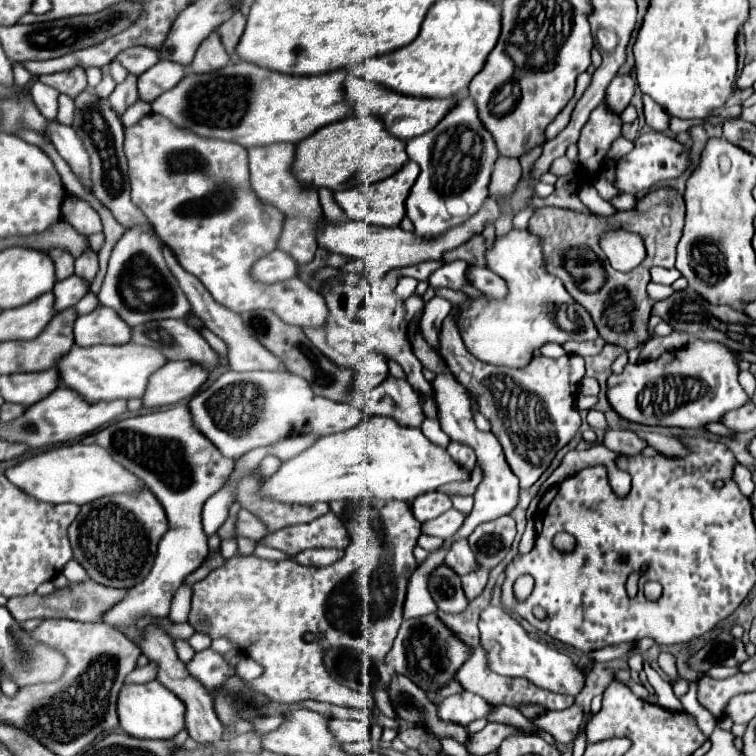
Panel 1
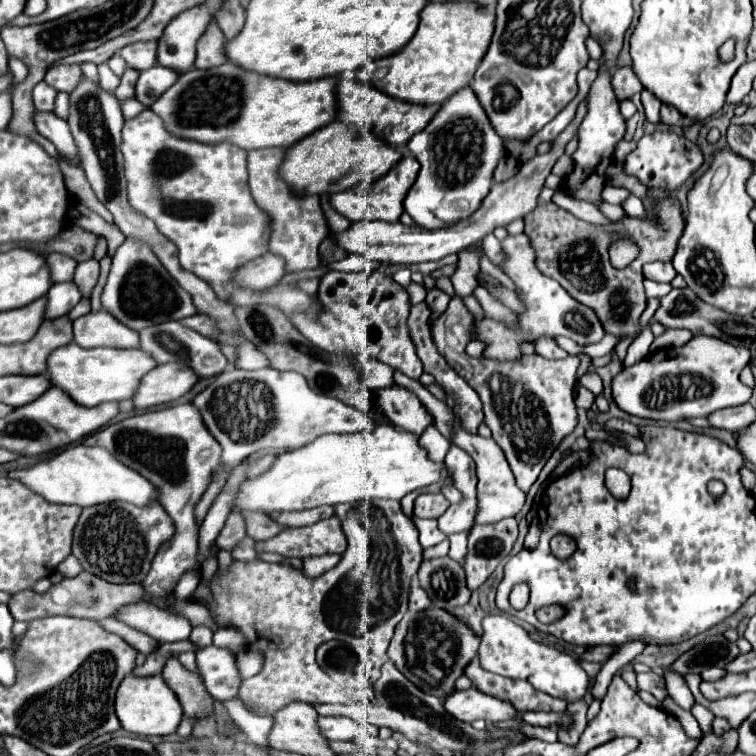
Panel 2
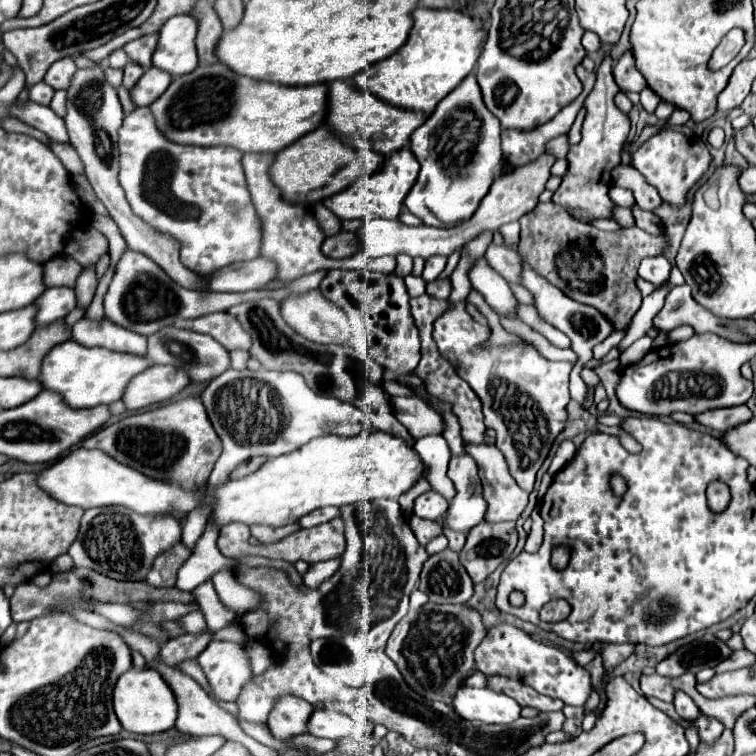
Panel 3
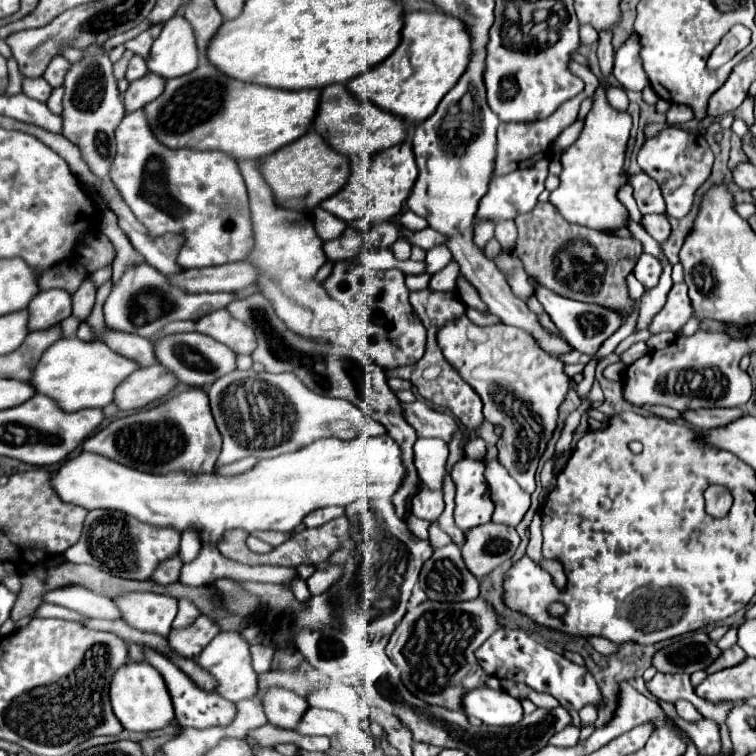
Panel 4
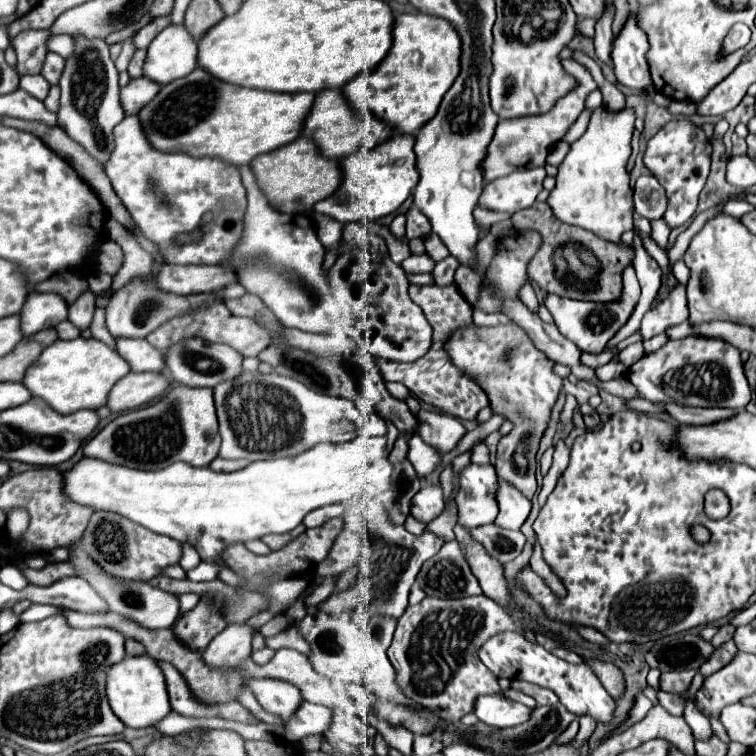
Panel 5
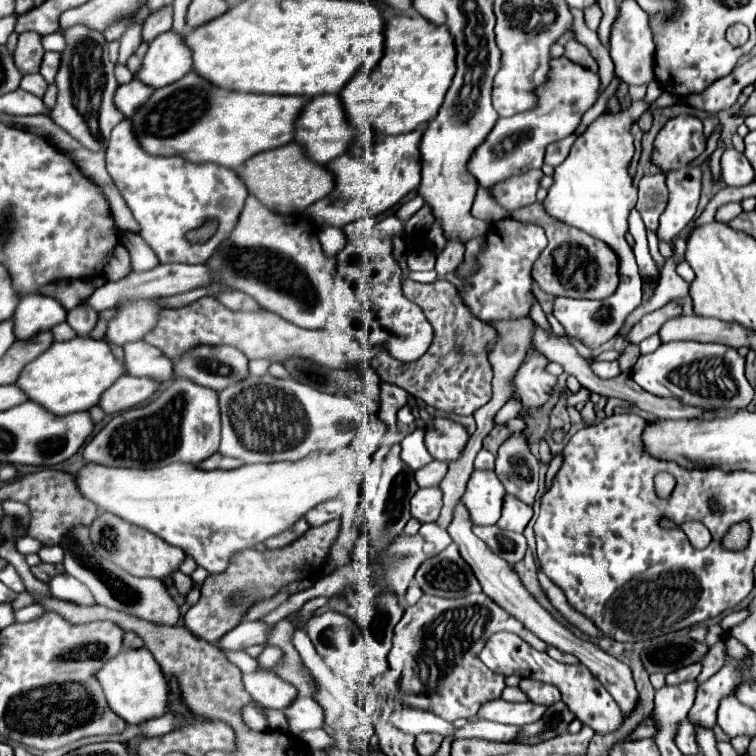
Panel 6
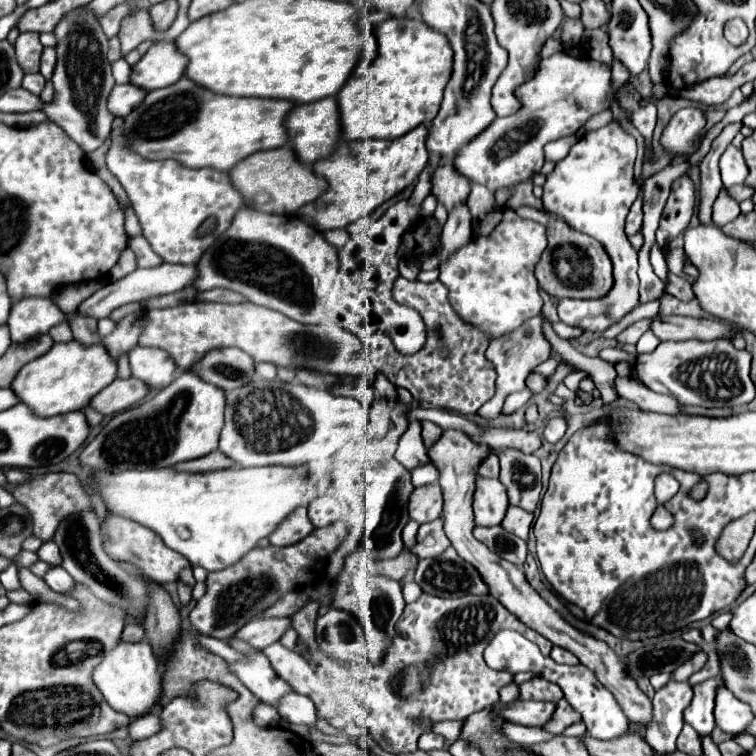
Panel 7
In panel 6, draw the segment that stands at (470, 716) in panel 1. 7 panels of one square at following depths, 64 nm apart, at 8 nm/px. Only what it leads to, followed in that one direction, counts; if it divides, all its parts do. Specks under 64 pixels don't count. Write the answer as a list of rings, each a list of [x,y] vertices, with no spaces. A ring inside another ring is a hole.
[[[498,698],[498,700],[484,704],[484,708],[480,708],[478,716],[484,720],[526,726],[526,724],[538,722],[546,714],[546,710],[548,710],[548,706],[544,706],[544,704],[534,704],[534,702],[512,704],[512,702]]]

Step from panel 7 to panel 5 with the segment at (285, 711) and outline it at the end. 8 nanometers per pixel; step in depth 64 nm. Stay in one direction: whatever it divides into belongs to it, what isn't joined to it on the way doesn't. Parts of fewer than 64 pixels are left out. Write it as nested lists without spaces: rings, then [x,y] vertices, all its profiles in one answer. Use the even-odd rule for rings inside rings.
[[[304,700],[286,722],[286,740],[296,742],[308,734],[324,734],[330,728],[330,716],[326,706]]]

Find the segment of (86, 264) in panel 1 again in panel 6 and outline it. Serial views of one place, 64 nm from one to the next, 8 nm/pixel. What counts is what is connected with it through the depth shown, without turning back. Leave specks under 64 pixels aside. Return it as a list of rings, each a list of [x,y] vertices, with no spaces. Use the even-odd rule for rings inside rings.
[[[84,302],[80,306],[76,306],[74,310],[68,312],[68,318],[66,322],[74,328],[74,332],[82,338],[90,336],[90,332],[94,330],[96,326],[96,320],[98,320],[98,314],[92,312],[92,308],[88,308]]]

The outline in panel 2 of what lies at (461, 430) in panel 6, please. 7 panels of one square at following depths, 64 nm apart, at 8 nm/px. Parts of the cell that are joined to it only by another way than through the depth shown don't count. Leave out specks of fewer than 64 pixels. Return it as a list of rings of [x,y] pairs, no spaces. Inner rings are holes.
[[[402,386],[376,390],[376,406],[392,420],[394,426],[400,426],[416,436],[432,426],[432,416],[426,412],[422,402]]]

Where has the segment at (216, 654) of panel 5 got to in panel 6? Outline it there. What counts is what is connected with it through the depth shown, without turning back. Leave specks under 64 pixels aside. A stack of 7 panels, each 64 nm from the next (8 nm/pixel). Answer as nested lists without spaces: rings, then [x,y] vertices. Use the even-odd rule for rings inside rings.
[[[256,620],[256,622],[240,622],[238,628],[234,628],[232,632],[224,634],[224,638],[220,638],[218,648],[222,650],[244,650],[248,646],[254,644],[268,644],[268,636],[270,636],[272,626]]]

